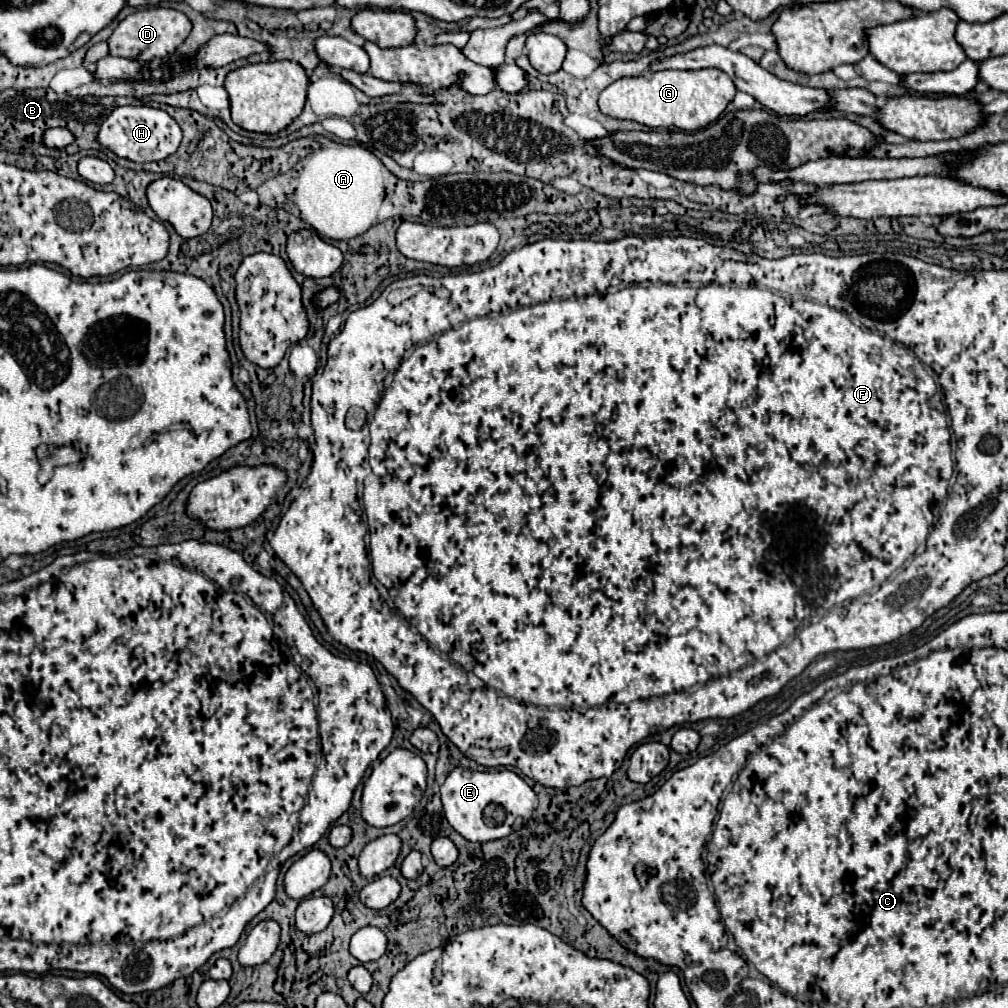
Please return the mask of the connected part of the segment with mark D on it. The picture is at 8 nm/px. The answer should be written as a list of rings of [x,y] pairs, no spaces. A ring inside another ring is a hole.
[[[144,8],[130,16],[126,16],[112,36],[108,38],[110,54],[112,56],[124,56],[124,58],[140,58],[140,60],[152,60],[152,58],[166,58],[178,50],[178,46],[184,44],[184,38],[192,32],[192,22],[188,22],[188,16],[172,10],[172,8]]]

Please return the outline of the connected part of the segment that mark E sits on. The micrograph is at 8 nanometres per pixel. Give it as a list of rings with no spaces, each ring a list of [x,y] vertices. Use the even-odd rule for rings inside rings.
[[[456,768],[442,784],[440,794],[448,824],[470,842],[490,842],[520,830],[530,820],[530,808],[534,812],[538,804],[534,790],[512,770],[472,772],[466,768]]]

